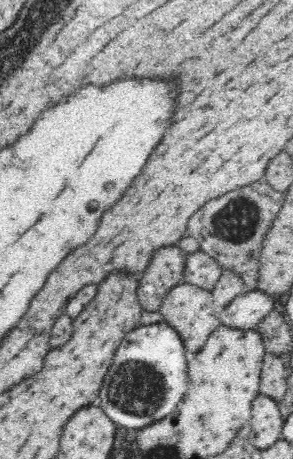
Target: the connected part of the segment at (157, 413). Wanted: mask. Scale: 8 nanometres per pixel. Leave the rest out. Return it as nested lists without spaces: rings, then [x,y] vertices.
[[[166,321],[158,322],[155,324],[148,324],[145,326],[137,327],[132,331],[129,331],[124,337],[122,343],[118,346],[118,349],[115,351],[113,364],[108,368],[106,373],[106,379],[102,383],[102,391],[100,391],[100,405],[104,409],[105,415],[110,417],[110,420],[119,428],[121,431],[125,430],[140,430],[142,428],[149,427],[158,421],[161,421],[163,418],[166,418],[168,415],[172,414],[172,411],[176,409],[178,403],[182,402],[186,391],[188,390],[188,366],[190,355],[187,349],[184,347],[184,342],[181,340],[180,334]]]

